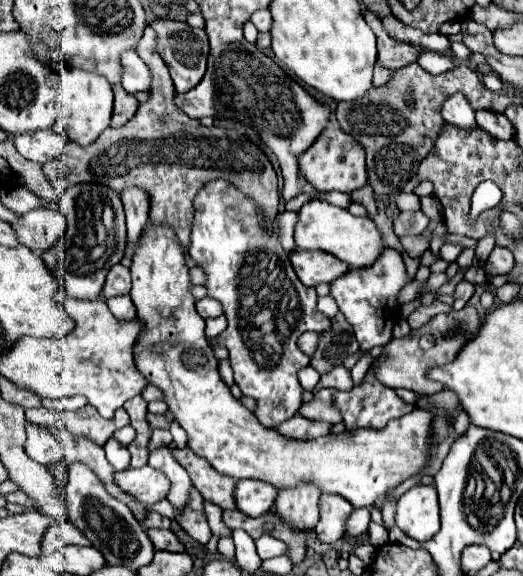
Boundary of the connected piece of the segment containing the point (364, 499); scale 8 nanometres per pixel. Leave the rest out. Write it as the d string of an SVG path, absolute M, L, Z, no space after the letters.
M146 228L138 240L132 258L132 302L138 310L138 318L144 320L146 332L138 340L136 350L136 366L150 380L150 384L160 386L166 396L168 410L180 422L180 426L188 434L188 446L202 458L208 460L218 472L232 476L236 480L254 478L268 482L276 488L294 488L300 482L316 484L324 494L340 494L354 508L376 504L384 498L384 494L406 478L418 474L430 460L430 426L432 414L420 408L414 408L410 414L390 420L390 424L382 430L354 430L328 434L314 440L288 440L286 436L278 436L274 428L264 428L258 418L240 404L230 392L230 388L222 382L218 374L218 362L214 352L204 336L204 320L196 312L196 298L190 294L192 282L186 266L186 250L178 244L178 238L170 228Z

